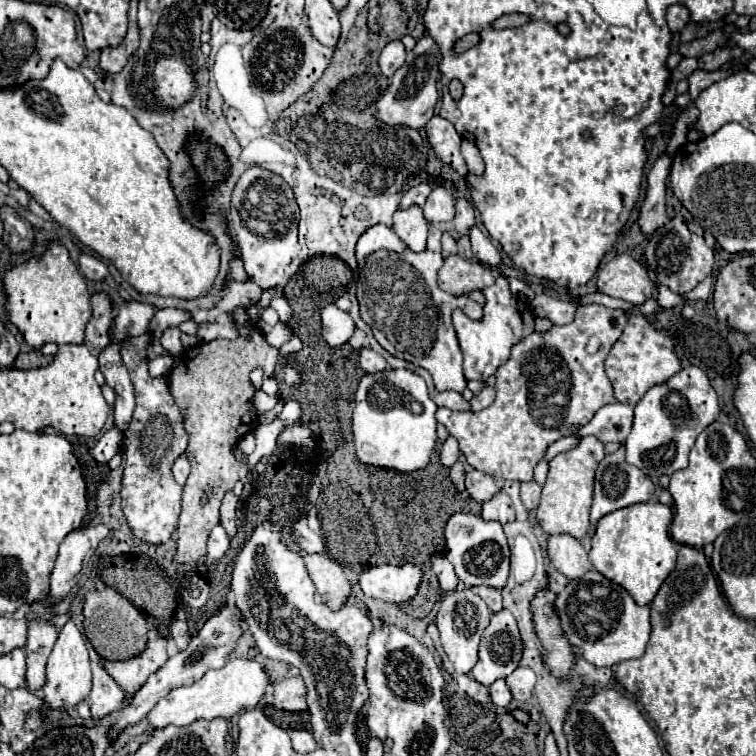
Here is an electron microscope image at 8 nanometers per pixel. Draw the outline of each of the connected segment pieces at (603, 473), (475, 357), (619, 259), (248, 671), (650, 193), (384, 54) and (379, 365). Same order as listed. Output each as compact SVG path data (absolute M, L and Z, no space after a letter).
M619 447L611 455L605 455L605 459L599 463L597 475L595 475L595 499L593 499L593 509L591 509L591 529L589 529L589 535L593 535L595 523L603 515L607 515L607 513L611 513L615 509L633 505L633 503L645 503L645 501L653 499L653 495L655 495L655 485L651 483L651 479L641 469L637 469L635 465L629 465L625 461L625 449L623 447Z
M499 277L495 285L485 287L483 293L487 297L487 303L485 303L485 315L481 321L469 319L459 309L453 311L453 327L463 351L463 371L467 381L471 379L485 381L489 375L493 375L495 369L499 369L499 365L503 365L509 359L511 347L529 333L525 327L523 309L517 309L517 299L511 295L509 281L505 277Z
M627 253L617 255L599 269L597 287L601 293L619 297L633 305L643 305L655 293L655 285L649 279L647 269Z
M229 659L225 663L225 667L221 669L213 669L207 671L201 681L187 685L187 687L177 687L171 693L167 693L167 697L163 697L153 711L147 715L151 727L155 729L163 729L167 725L189 725L195 719L215 719L215 717L223 717L223 719L231 719L235 715L239 715L245 709L253 709L259 699L263 697L267 685L269 685L269 673L267 669L253 659Z
M661 155L647 175L647 193L639 211L639 227L643 235L651 235L659 225L667 223L665 213L665 181L671 171L671 157Z
M391 41L385 45L385 49L381 51L379 57L379 67L383 71L383 75L391 77L395 73L395 69L399 69L405 63L405 47L401 41Z
M361 349L361 353L359 353L359 365L367 373L377 373L377 371L383 371L387 367L385 359L377 351L373 351L373 349Z

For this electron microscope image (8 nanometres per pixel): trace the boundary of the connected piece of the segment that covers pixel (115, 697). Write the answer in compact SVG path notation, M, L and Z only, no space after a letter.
M93 661L91 669L93 669L93 689L85 701L89 703L93 717L101 719L109 713L115 713L115 709L119 709L119 705L123 705L123 691L107 675L107 671L101 667L101 663Z

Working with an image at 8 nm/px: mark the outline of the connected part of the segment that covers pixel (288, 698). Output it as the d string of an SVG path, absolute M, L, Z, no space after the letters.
M285 677L281 681L273 683L275 687L275 707L281 711L305 711L307 703L305 703L305 683L301 677Z

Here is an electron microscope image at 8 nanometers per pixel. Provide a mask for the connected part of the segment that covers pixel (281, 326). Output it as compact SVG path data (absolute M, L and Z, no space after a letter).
M277 323L277 325L265 335L265 341L267 341L271 347L275 347L275 349L279 349L281 345L285 345L289 339L291 339L291 329L289 329L285 323Z

